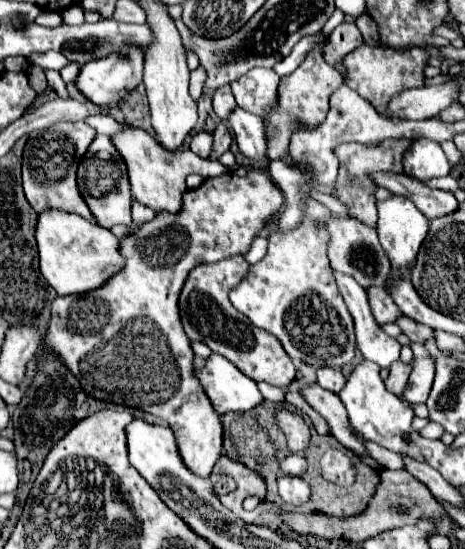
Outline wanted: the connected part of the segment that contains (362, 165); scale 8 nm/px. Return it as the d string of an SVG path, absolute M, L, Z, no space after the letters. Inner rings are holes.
M384 139L378 145L362 145L362 143L342 143L334 149L334 155L340 161L340 175L336 181L338 199L350 207L352 217L360 219L366 225L376 227L376 183L372 183L372 175L378 171L402 171L402 155L412 145L410 139Z

